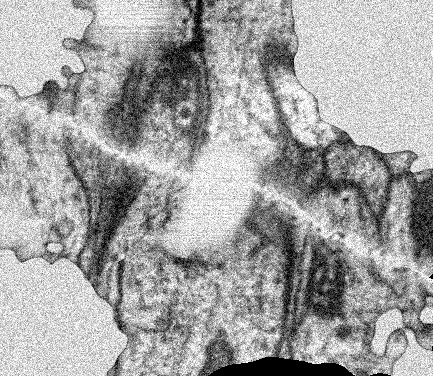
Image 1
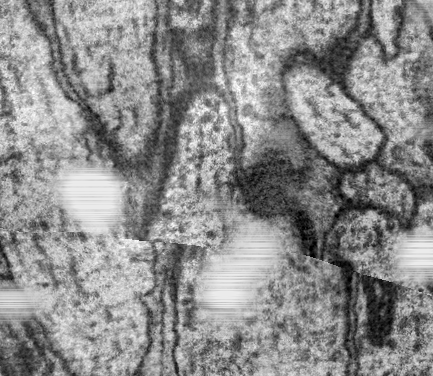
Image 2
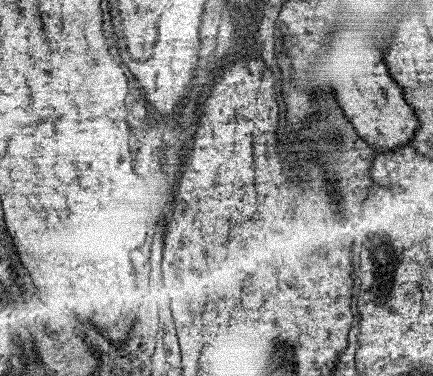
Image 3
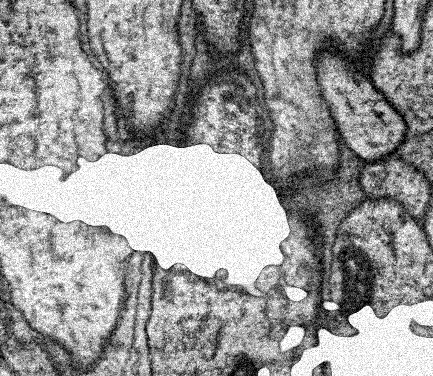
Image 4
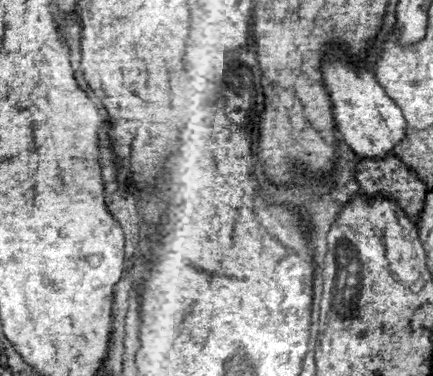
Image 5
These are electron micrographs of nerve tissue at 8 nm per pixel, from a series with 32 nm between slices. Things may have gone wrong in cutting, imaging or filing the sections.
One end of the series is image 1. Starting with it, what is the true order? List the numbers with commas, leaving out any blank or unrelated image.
1, 5, 4, 2, 3

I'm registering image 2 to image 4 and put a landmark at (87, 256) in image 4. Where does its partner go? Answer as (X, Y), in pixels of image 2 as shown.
(111, 293)

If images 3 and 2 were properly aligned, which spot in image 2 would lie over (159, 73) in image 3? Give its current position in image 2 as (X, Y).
(121, 108)

